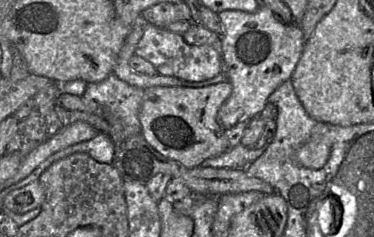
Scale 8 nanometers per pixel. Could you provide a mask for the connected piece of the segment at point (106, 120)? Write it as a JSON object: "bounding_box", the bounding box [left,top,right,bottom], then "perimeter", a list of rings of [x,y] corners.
{"bounding_box":[79,73,144,145],"perimeter":[[[112,73],[101,82],[88,83],[82,95],[85,102],[95,102],[101,106],[102,116],[87,114],[87,117],[79,119],[92,125],[99,133],[109,135],[115,145],[120,144],[128,137],[141,132],[139,113],[144,95],[144,89],[129,85]]]}

